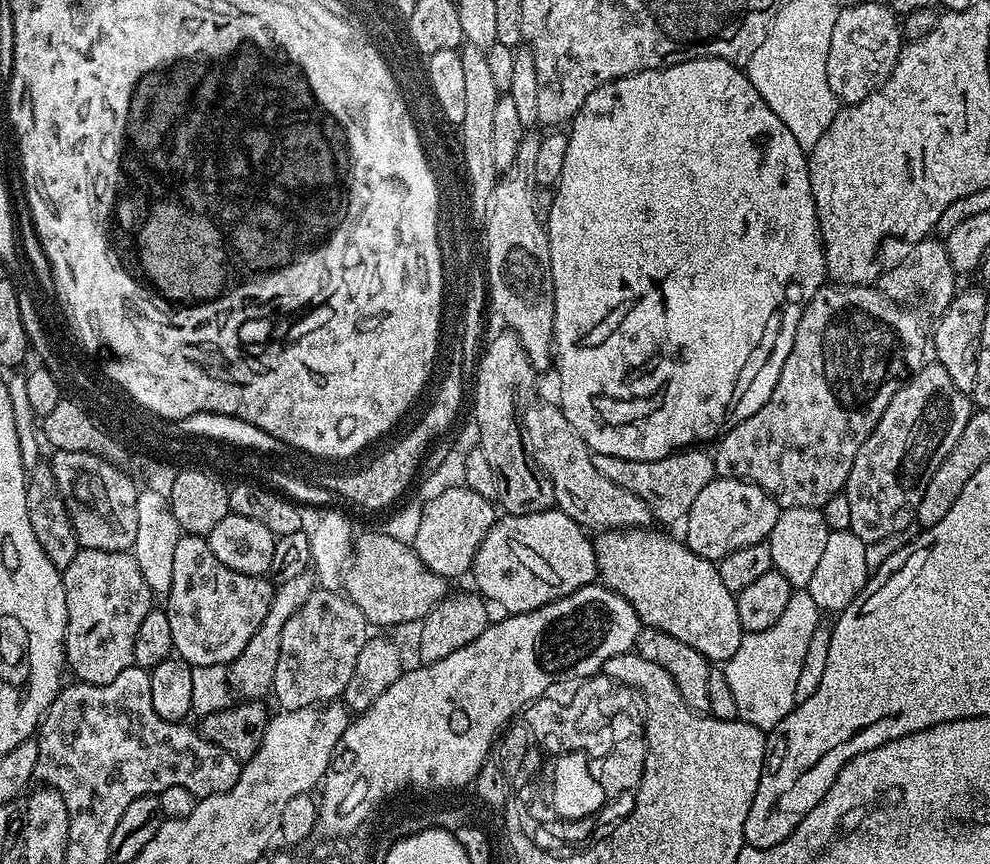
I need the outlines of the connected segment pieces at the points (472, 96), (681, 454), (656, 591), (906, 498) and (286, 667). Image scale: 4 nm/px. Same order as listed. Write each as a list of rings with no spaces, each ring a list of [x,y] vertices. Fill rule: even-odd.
[[[464,44],[459,49],[463,84],[466,86],[466,116],[458,124],[458,137],[464,148],[465,166],[472,183],[472,204],[480,210],[487,209],[488,199],[498,179],[498,170],[494,166],[492,120],[494,110],[498,107],[498,98],[501,96],[498,86],[494,86],[494,78],[490,66],[486,62],[487,51],[473,44]]]
[[[681,450],[660,460],[627,460],[593,452],[592,461],[599,472],[614,482],[614,486],[622,486],[622,490],[638,494],[657,521],[672,524],[675,520],[683,521],[690,506],[694,506],[694,498],[698,498],[698,493],[711,480],[717,479],[715,459],[709,453],[707,456],[700,451],[704,450]]]
[[[654,528],[604,530],[595,537],[596,574],[599,583],[618,593],[638,614],[643,625],[660,629],[679,638],[716,664],[727,662],[740,646],[744,631],[738,616],[736,596],[723,585],[719,567],[711,560],[694,554],[687,543],[654,531]]]
[[[927,363],[901,385],[878,426],[858,450],[845,484],[854,535],[873,546],[913,525],[918,503],[934,470],[957,444],[973,411],[971,397],[953,385],[941,364]]]
[[[336,590],[312,592],[306,606],[282,626],[282,650],[271,690],[279,707],[293,712],[339,701],[369,637],[368,619],[347,596]]]

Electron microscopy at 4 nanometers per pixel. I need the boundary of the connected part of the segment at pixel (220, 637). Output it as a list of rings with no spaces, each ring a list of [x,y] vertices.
[[[181,535],[174,547],[173,578],[166,595],[167,607],[170,609],[170,631],[174,634],[174,652],[180,659],[191,664],[193,668],[205,668],[219,664],[227,666],[246,650],[246,642],[254,638],[254,630],[262,626],[266,612],[270,610],[274,585],[271,579],[264,576],[238,574],[238,570],[230,570],[230,566],[222,566],[218,558],[214,558],[214,550],[210,550],[207,539],[203,536]]]

